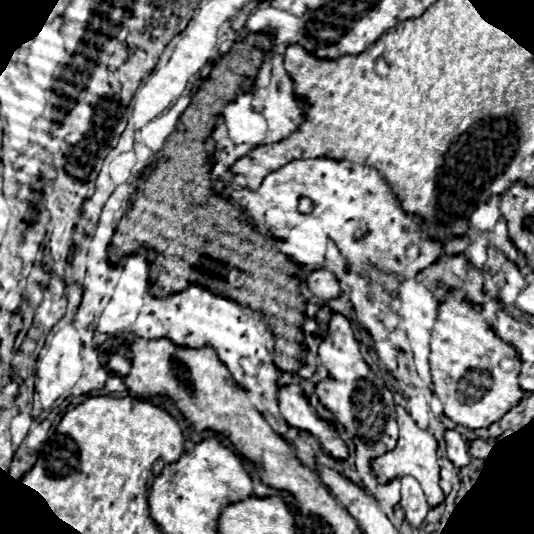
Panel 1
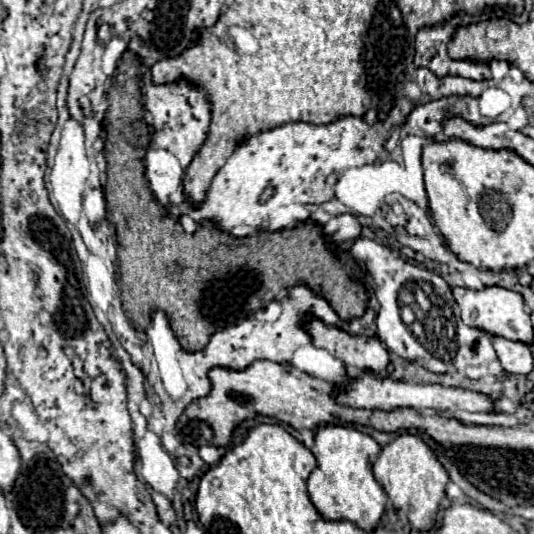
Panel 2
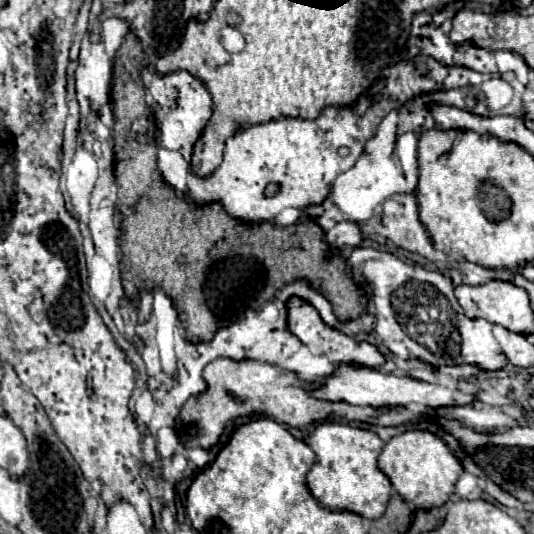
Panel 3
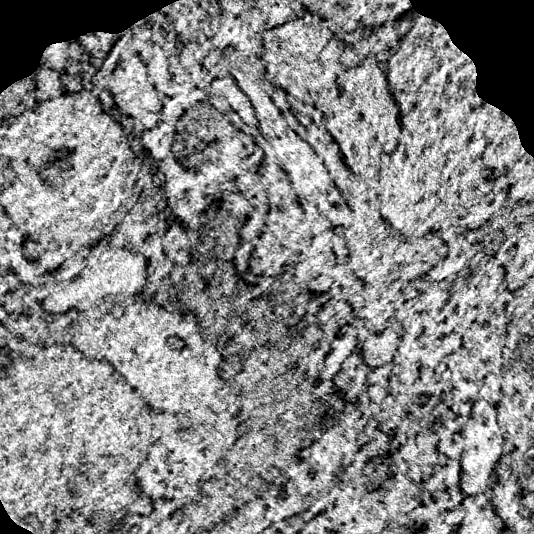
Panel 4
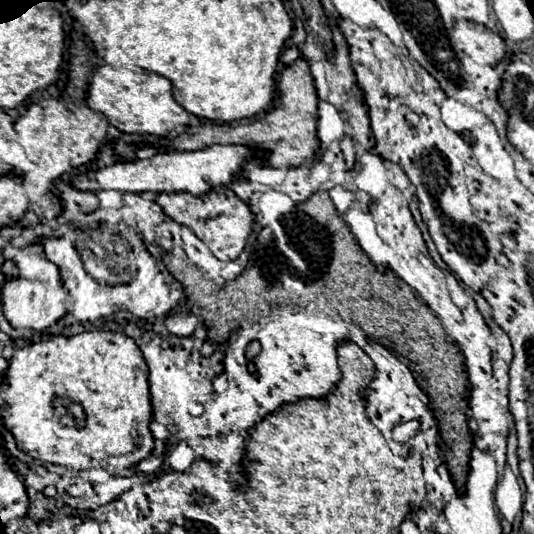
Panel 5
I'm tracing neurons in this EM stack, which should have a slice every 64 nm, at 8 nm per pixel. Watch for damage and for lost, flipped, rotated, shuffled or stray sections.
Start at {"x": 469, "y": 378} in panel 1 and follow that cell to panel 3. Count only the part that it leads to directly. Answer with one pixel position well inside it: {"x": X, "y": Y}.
{"x": 487, "y": 202}

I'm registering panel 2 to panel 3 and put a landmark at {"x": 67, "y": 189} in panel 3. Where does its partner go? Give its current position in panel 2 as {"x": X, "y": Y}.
{"x": 54, "y": 182}

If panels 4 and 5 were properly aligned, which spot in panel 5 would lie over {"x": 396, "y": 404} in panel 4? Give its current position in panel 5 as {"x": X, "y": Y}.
{"x": 416, "y": 193}

